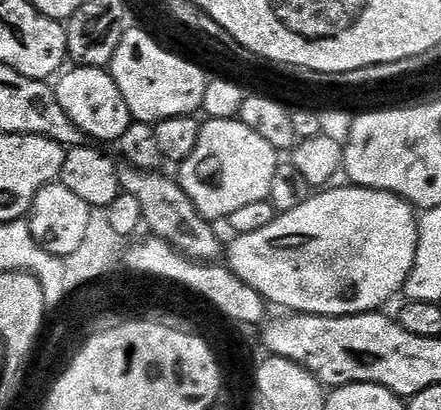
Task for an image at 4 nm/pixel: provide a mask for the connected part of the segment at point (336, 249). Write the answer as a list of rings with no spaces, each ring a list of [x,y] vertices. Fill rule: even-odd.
[[[353,184],[338,185],[303,197],[301,204],[292,208],[292,212],[278,214],[272,224],[268,224],[268,228],[260,228],[260,232],[237,235],[224,254],[230,271],[267,303],[274,305],[275,302],[286,312],[339,318],[381,311],[389,298],[403,293],[414,267],[419,215],[415,207],[392,192],[369,190]]]

